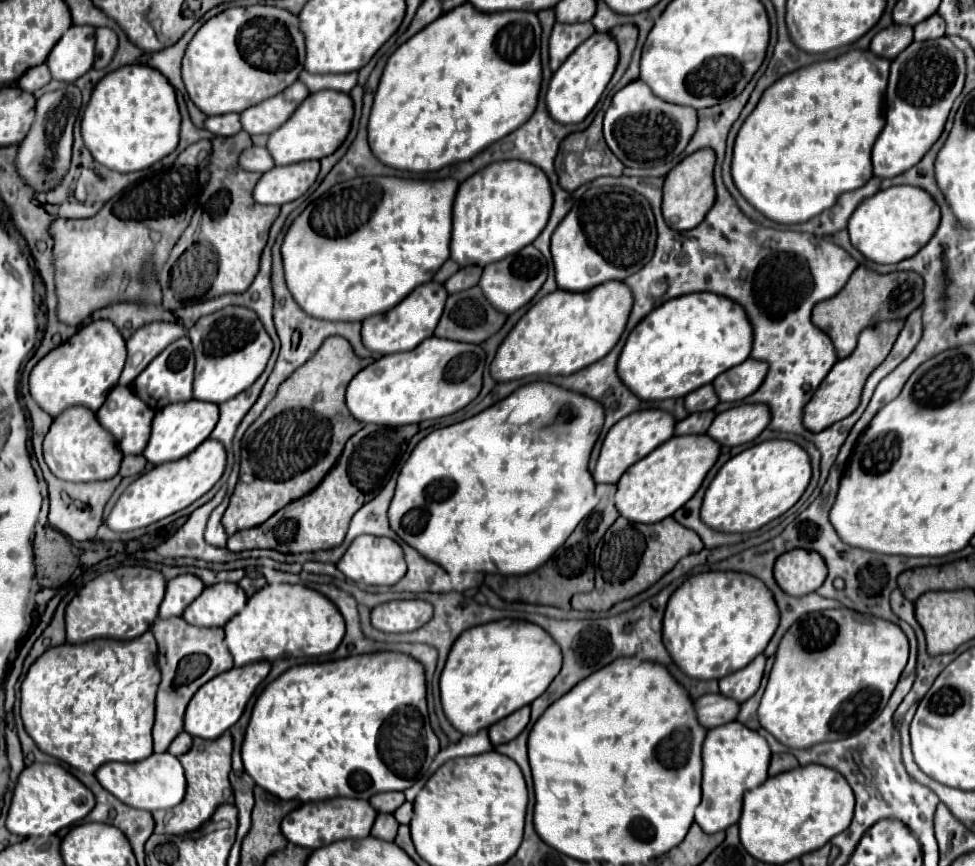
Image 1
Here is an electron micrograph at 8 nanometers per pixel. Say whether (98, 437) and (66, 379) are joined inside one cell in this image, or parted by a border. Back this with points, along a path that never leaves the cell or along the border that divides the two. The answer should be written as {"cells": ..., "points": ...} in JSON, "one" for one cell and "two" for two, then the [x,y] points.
{"cells":"two","points":[[54,418],[69,407],[74,406],[88,407],[96,412]]}

